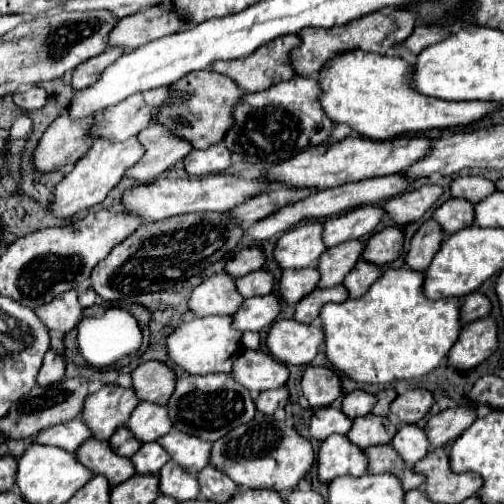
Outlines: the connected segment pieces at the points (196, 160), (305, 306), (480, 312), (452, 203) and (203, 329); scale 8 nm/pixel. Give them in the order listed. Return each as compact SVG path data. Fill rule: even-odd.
M223 143L213 145L205 151L195 149L185 157L185 171L191 177L215 175L225 171L229 165L231 165L231 151Z
M337 285L331 289L313 289L295 305L295 321L311 323L313 319L317 319L319 309L325 303L341 303L345 299L347 299L347 291L343 289L343 285Z
M479 291L469 293L461 303L461 319L463 319L463 323L477 321L477 319L489 315L489 311L491 311L489 299Z
M449 199L435 209L433 219L441 225L443 233L451 235L459 229L473 225L473 203L463 199Z
M201 317L181 323L173 333L165 339L167 355L179 367L179 371L189 375L207 375L207 373L231 373L231 365L235 357L241 353L239 345L241 333L231 327L231 317Z

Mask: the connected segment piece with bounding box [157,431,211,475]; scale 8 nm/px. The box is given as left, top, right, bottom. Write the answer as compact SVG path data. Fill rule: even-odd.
M169 431L167 435L159 437L157 443L163 445L171 461L179 463L191 475L197 475L199 469L207 465L207 453L211 451L211 443L207 441L199 441L197 437L191 437L187 433Z

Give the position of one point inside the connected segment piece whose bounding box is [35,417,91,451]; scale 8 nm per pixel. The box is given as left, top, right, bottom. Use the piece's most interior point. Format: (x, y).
(69, 436)

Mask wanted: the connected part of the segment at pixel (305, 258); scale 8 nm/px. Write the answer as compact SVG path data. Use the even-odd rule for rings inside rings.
M309 221L283 233L273 251L273 259L277 261L277 265L281 269L315 267L319 255L325 251L321 231L323 225L319 221Z

